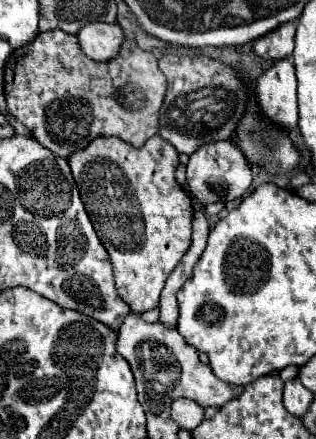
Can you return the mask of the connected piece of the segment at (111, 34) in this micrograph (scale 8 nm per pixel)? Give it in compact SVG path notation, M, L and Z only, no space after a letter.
M87 23L77 37L87 57L105 63L119 55L125 41L125 31L119 23Z

